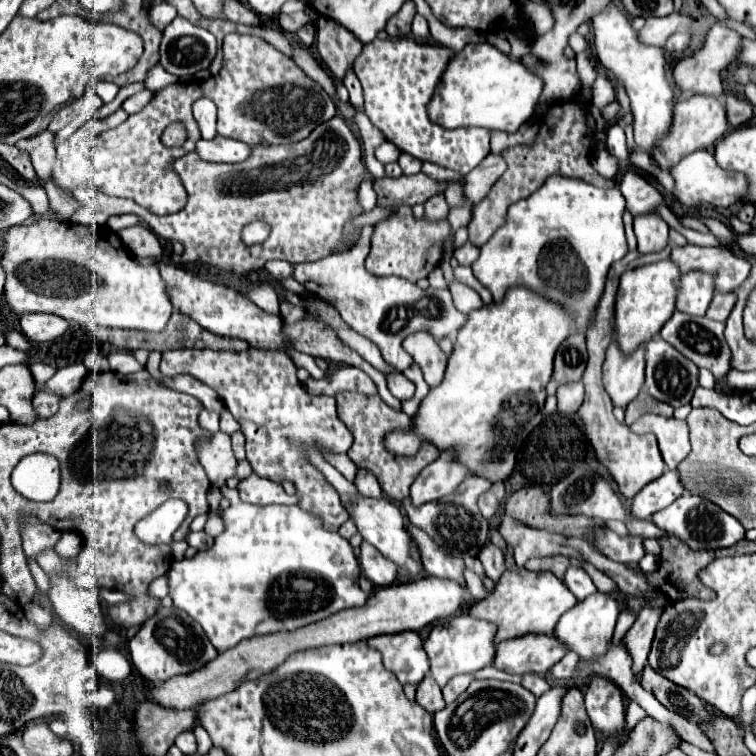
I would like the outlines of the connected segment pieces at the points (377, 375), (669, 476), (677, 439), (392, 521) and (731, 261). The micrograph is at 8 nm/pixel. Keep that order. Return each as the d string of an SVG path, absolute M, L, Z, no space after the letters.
M309 314L305 316L305 320L301 320L297 324L283 324L283 334L287 334L287 338L291 338L291 342L295 342L293 348L299 352L305 352L305 354L311 354L317 358L329 358L335 364L349 364L349 366L361 368L377 384L379 396L393 408L401 410L401 402L389 392L383 372L375 370L367 360L363 360L355 350L345 346L331 330L327 330L321 322L317 322Z
M677 470L665 472L661 478L649 482L631 502L629 514L631 518L649 520L655 512L667 508L671 502L675 502L683 492L683 484L679 480Z
M643 414L639 422L631 424L631 430L637 434L655 434L659 442L661 456L669 468L677 466L691 450L689 446L689 430L685 420L663 418L659 414Z
M359 496L357 500L351 500L349 516L355 522L359 534L363 540L373 544L381 554L385 554L389 560L393 560L401 570L405 570L409 576L419 576L423 574L423 566L411 558L411 548L409 548L409 536L405 530L405 518L399 510L399 506L387 498L369 498L369 496Z
M683 246L671 250L671 260L685 274L689 270L713 272L717 276L717 290L731 292L743 284L751 272L751 262L747 258L735 256L729 250L721 248L701 248L701 246Z

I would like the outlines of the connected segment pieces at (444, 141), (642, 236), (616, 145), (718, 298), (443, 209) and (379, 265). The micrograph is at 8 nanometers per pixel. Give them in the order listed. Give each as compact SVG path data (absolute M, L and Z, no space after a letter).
M375 38L363 46L359 58L353 62L353 70L363 86L365 112L385 140L423 162L433 162L465 176L489 154L491 132L483 128L445 130L427 118L427 102L431 100L451 54L453 52L445 46L419 44L413 38Z
M643 214L635 218L635 236L639 242L641 254L661 252L669 242L669 226L657 214Z
M615 124L615 126L607 132L607 150L609 150L611 154L615 154L619 160L627 160L627 158L629 158L629 150L627 150L623 126Z
M731 292L731 294L715 294L709 310L707 310L707 318L711 320L719 320L719 322L725 322L733 310L737 302L737 294Z
M435 194L435 198L431 198L431 200L425 202L425 216L429 220L447 218L447 212L449 212L449 206L447 206L443 194Z
M401 206L395 212L393 220L379 222L371 240L371 252L367 256L367 270L375 276L403 276L409 282L417 282L419 278L425 278L439 265L441 259L441 246L451 232L447 221L430 222L427 218L415 218L413 210L409 206Z

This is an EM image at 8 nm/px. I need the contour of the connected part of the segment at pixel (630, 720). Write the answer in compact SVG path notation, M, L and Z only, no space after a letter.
M630 701L626 712L626 730L632 730L635 725L645 716L645 711L636 702Z

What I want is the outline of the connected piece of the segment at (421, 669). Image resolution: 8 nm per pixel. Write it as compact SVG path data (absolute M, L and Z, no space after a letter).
M405 630L399 634L385 634L367 640L369 646L383 654L383 664L401 684L419 684L429 670L423 640L417 632Z

